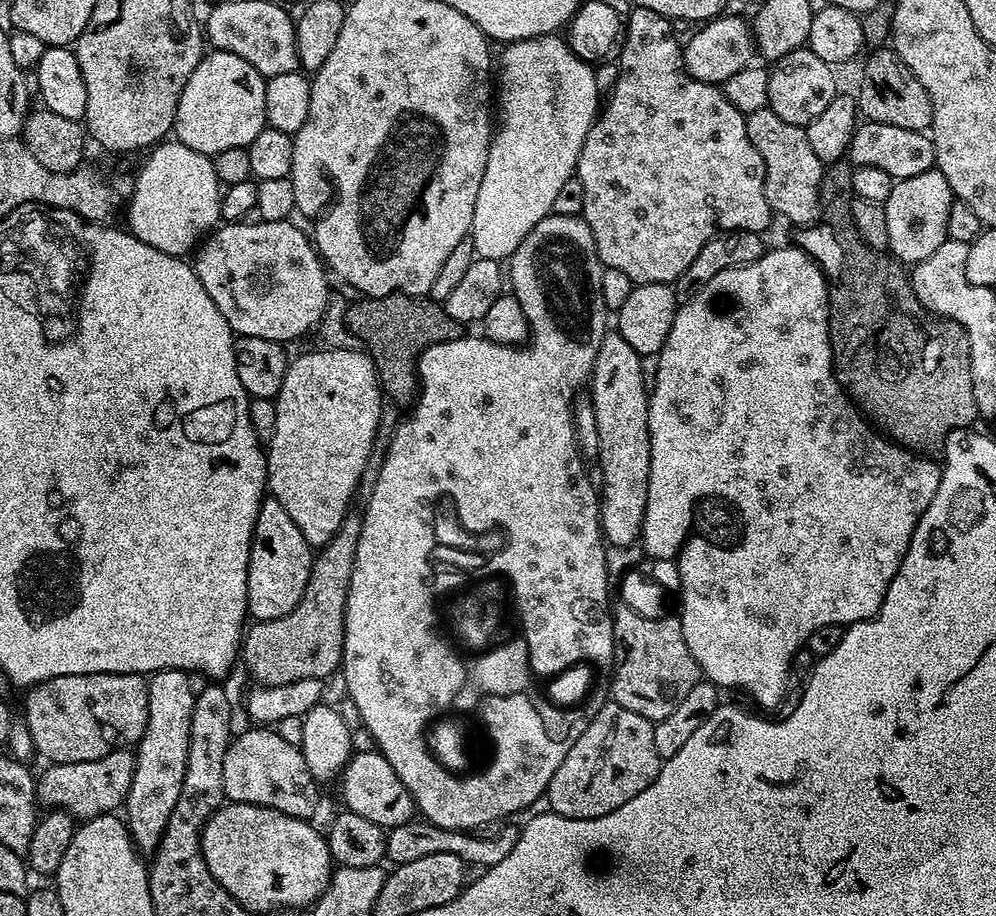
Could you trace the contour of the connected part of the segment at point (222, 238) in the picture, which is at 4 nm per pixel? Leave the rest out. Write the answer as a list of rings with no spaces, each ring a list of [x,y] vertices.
[[[291,219],[252,222],[224,222],[199,245],[194,267],[206,294],[214,298],[214,306],[222,310],[222,318],[233,333],[254,338],[270,338],[281,342],[296,340],[315,329],[323,318],[329,288],[322,263],[309,233],[292,225]]]

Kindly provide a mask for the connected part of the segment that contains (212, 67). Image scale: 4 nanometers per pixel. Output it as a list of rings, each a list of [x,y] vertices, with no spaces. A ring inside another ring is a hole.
[[[212,50],[203,56],[198,66],[194,66],[194,74],[190,74],[182,90],[176,111],[174,136],[190,149],[213,158],[222,150],[247,148],[254,142],[254,138],[258,138],[258,134],[267,123],[265,76],[258,74],[258,70],[254,70],[254,66],[246,62],[246,58],[238,58],[238,54]]]

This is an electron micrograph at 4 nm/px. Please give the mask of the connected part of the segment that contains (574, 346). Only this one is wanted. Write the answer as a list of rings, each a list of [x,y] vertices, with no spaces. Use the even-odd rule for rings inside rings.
[[[549,214],[549,215],[548,215],[548,216],[547,216],[547,217],[546,217],[546,218],[542,218],[542,222],[538,222],[538,226],[534,226],[534,230],[530,230],[530,234],[526,234],[526,238],[522,238],[522,242],[521,242],[521,243],[520,243],[520,245],[519,245],[519,246],[518,246],[518,250],[517,250],[517,251],[516,251],[516,253],[514,253],[514,255],[513,255],[513,256],[512,256],[512,257],[510,257],[510,267],[511,267],[511,270],[512,270],[512,286],[511,286],[511,289],[510,289],[510,292],[511,292],[511,295],[513,295],[513,296],[515,296],[515,298],[516,298],[516,300],[517,300],[517,302],[519,302],[519,304],[520,304],[520,308],[521,308],[521,309],[522,309],[522,311],[523,311],[523,312],[524,312],[524,317],[525,317],[525,318],[527,318],[527,319],[528,319],[528,331],[529,331],[529,333],[530,333],[530,335],[529,335],[529,337],[528,337],[528,339],[527,339],[527,341],[526,341],[526,343],[525,343],[525,344],[524,344],[524,345],[523,345],[523,346],[513,346],[513,345],[510,345],[510,344],[493,344],[493,343],[492,343],[492,341],[491,341],[491,340],[489,340],[489,339],[487,339],[487,338],[485,338],[485,337],[484,337],[484,336],[483,336],[483,335],[480,335],[480,334],[477,334],[477,336],[468,336],[468,334],[461,334],[461,336],[459,336],[459,337],[458,337],[458,338],[454,338],[454,339],[453,339],[453,340],[447,340],[447,341],[446,341],[446,342],[438,342],[438,343],[437,343],[437,344],[435,344],[435,345],[434,345],[434,346],[430,346],[430,347],[429,347],[429,348],[428,348],[428,349],[426,349],[426,350],[425,350],[425,352],[423,352],[423,353],[422,353],[422,355],[420,355],[420,362],[419,362],[419,364],[417,364],[417,366],[416,366],[416,374],[417,374],[417,377],[418,377],[418,395],[417,395],[417,397],[416,397],[416,399],[415,399],[415,401],[414,401],[414,403],[413,403],[413,404],[412,404],[412,405],[411,405],[411,408],[410,408],[410,411],[412,411],[412,413],[410,413],[410,414],[409,414],[409,416],[408,416],[408,413],[407,413],[407,415],[405,415],[405,416],[404,416],[404,417],[403,417],[403,419],[401,419],[401,421],[400,421],[400,423],[399,423],[399,424],[397,424],[397,425],[396,425],[396,433],[395,433],[395,434],[394,434],[394,436],[393,436],[393,438],[392,438],[392,441],[391,441],[391,442],[390,442],[390,448],[389,448],[389,454],[388,454],[388,457],[387,457],[387,458],[386,458],[386,460],[385,460],[385,462],[384,462],[384,463],[383,463],[383,469],[382,469],[382,470],[381,470],[381,473],[380,473],[380,475],[379,475],[379,479],[378,479],[378,482],[377,482],[377,483],[376,483],[376,485],[375,485],[375,489],[374,489],[374,494],[373,494],[373,495],[371,495],[371,497],[370,497],[370,502],[369,502],[369,503],[368,503],[368,504],[367,504],[367,505],[365,505],[365,506],[364,506],[364,507],[363,507],[363,508],[362,508],[362,519],[361,519],[361,521],[360,521],[360,537],[359,537],[359,538],[358,538],[358,546],[357,546],[357,547],[356,547],[356,557],[355,557],[355,558],[354,558],[354,574],[350,574],[350,590],[349,590],[349,591],[348,591],[348,597],[347,597],[347,598],[346,598],[346,606],[345,606],[345,607],[344,607],[344,663],[343,663],[343,665],[342,665],[342,673],[343,673],[343,676],[344,676],[344,678],[345,678],[345,680],[346,680],[346,690],[347,690],[347,691],[348,691],[348,697],[347,697],[347,699],[348,699],[348,700],[349,700],[349,701],[350,701],[350,704],[353,704],[353,706],[354,706],[354,707],[356,707],[356,712],[357,712],[357,714],[358,714],[358,715],[360,715],[360,720],[361,720],[361,722],[362,722],[362,723],[364,723],[364,728],[365,728],[365,730],[366,730],[366,731],[368,731],[368,732],[369,732],[369,734],[370,734],[370,735],[372,735],[372,740],[373,740],[373,742],[374,742],[374,743],[376,743],[376,744],[373,744],[373,745],[374,745],[374,748],[375,748],[375,751],[378,751],[378,752],[381,752],[381,754],[382,754],[382,755],[383,755],[383,756],[384,756],[384,757],[385,757],[385,758],[386,758],[386,762],[390,762],[390,766],[392,766],[392,767],[393,767],[393,768],[394,768],[394,774],[395,774],[395,775],[396,775],[396,777],[398,777],[398,778],[399,778],[399,779],[400,779],[400,780],[401,780],[401,782],[402,782],[402,783],[403,783],[403,784],[404,784],[404,785],[405,785],[405,786],[406,786],[406,790],[407,790],[407,791],[408,791],[408,793],[409,793],[409,795],[411,795],[411,796],[412,796],[412,802],[413,802],[413,805],[414,805],[414,808],[415,808],[415,811],[416,811],[416,812],[417,812],[417,813],[419,813],[419,815],[420,815],[420,812],[421,812],[421,814],[422,814],[422,815],[424,815],[424,816],[421,816],[421,817],[423,817],[423,819],[424,819],[424,820],[425,820],[425,821],[427,821],[427,823],[430,823],[430,824],[433,824],[433,825],[434,825],[434,826],[436,826],[436,827],[438,827],[438,828],[445,828],[445,829],[446,829],[446,830],[454,830],[454,831],[455,831],[455,832],[463,832],[463,831],[465,831],[465,830],[480,830],[480,829],[483,829],[483,828],[484,828],[484,827],[485,827],[485,826],[492,826],[492,825],[495,825],[495,824],[496,824],[496,823],[497,823],[497,822],[500,822],[500,821],[503,821],[503,820],[504,820],[504,819],[505,819],[505,818],[512,818],[512,815],[514,815],[514,814],[515,814],[515,812],[520,812],[520,811],[522,811],[522,810],[523,810],[523,808],[528,808],[528,807],[530,807],[530,806],[531,806],[531,804],[532,804],[532,803],[534,803],[534,802],[535,802],[535,800],[536,800],[536,799],[538,799],[538,798],[539,798],[539,796],[540,796],[540,799],[541,799],[541,797],[543,797],[543,796],[544,796],[544,795],[545,795],[545,793],[547,793],[547,791],[548,791],[548,783],[549,783],[549,782],[550,782],[550,778],[554,778],[554,770],[558,770],[558,766],[559,766],[559,765],[560,765],[560,763],[561,763],[561,762],[562,762],[562,758],[563,758],[563,757],[564,757],[564,754],[565,754],[565,751],[566,751],[566,744],[565,744],[565,741],[564,741],[564,740],[563,740],[563,739],[560,739],[560,738],[554,738],[554,737],[553,737],[553,735],[552,735],[552,733],[551,733],[551,732],[547,732],[547,730],[546,730],[546,729],[545,729],[545,728],[544,728],[544,727],[542,727],[542,725],[541,725],[541,723],[539,723],[539,722],[538,722],[538,717],[537,717],[537,715],[536,715],[536,713],[535,713],[535,712],[532,712],[532,707],[531,707],[531,706],[530,706],[530,705],[529,705],[529,704],[527,704],[527,702],[525,702],[525,700],[522,700],[522,699],[515,699],[515,700],[513,700],[513,699],[510,699],[510,700],[492,700],[492,704],[488,704],[488,709],[486,709],[486,715],[487,715],[487,716],[488,716],[488,728],[487,728],[487,730],[486,730],[486,736],[489,736],[489,738],[490,738],[490,739],[492,739],[492,761],[490,761],[490,762],[489,762],[489,764],[488,764],[488,769],[486,769],[486,770],[485,770],[485,772],[480,772],[480,773],[478,773],[478,774],[477,774],[477,776],[468,776],[468,777],[464,777],[464,774],[453,774],[453,773],[452,773],[452,772],[451,772],[451,771],[448,771],[448,770],[435,770],[435,771],[436,771],[436,772],[424,772],[424,756],[426,756],[426,750],[425,750],[425,749],[424,749],[424,747],[423,747],[423,746],[422,746],[422,730],[423,730],[423,729],[424,729],[424,728],[427,728],[427,727],[429,727],[429,725],[431,725],[431,724],[432,724],[432,723],[433,723],[433,721],[435,721],[435,720],[436,720],[436,719],[437,719],[437,718],[440,718],[440,717],[443,717],[443,716],[444,716],[444,715],[445,715],[445,713],[447,713],[447,712],[448,712],[448,700],[452,700],[452,692],[456,692],[456,688],[460,688],[460,676],[464,676],[464,672],[460,672],[460,664],[456,664],[456,659],[455,659],[455,658],[454,658],[454,657],[452,657],[452,652],[448,652],[448,644],[444,644],[444,640],[440,640],[440,636],[436,636],[436,627],[434,627],[434,626],[433,626],[433,624],[432,624],[432,595],[433,595],[433,594],[435,594],[435,593],[437,593],[437,592],[439,592],[439,591],[440,591],[440,589],[443,589],[443,588],[445,588],[445,587],[446,587],[446,584],[445,584],[445,582],[443,582],[443,581],[438,581],[438,578],[437,578],[437,577],[434,577],[434,575],[433,575],[433,574],[432,574],[432,571],[430,571],[430,566],[431,566],[431,562],[430,562],[430,550],[429,550],[429,546],[428,546],[428,544],[427,544],[427,543],[426,543],[426,542],[425,542],[425,541],[422,541],[422,540],[420,540],[420,541],[418,541],[418,540],[416,540],[416,532],[417,532],[417,530],[418,530],[418,520],[417,520],[417,518],[418,518],[418,515],[420,515],[420,516],[422,516],[422,515],[424,515],[424,514],[425,514],[425,512],[426,512],[426,510],[425,510],[425,506],[426,506],[426,502],[428,502],[428,501],[430,501],[430,500],[434,500],[434,502],[436,502],[436,501],[439,501],[439,500],[440,500],[440,499],[441,499],[441,496],[442,496],[442,495],[443,495],[443,494],[444,494],[444,493],[446,493],[446,492],[453,492],[453,494],[454,494],[454,495],[455,495],[455,496],[456,496],[456,501],[457,501],[457,502],[459,502],[459,503],[460,503],[460,513],[461,513],[461,514],[462,514],[462,515],[464,515],[464,521],[465,521],[465,522],[467,522],[467,524],[468,524],[468,526],[469,526],[469,528],[488,528],[488,524],[504,524],[504,528],[508,528],[508,536],[512,536],[512,544],[508,544],[508,552],[504,552],[504,553],[503,553],[503,556],[502,556],[502,557],[499,557],[499,558],[498,558],[498,567],[499,567],[499,569],[501,569],[501,570],[502,570],[502,571],[503,571],[503,572],[508,572],[508,576],[512,576],[512,580],[516,580],[516,592],[520,592],[520,608],[524,608],[524,624],[528,624],[528,641],[529,641],[529,642],[531,642],[531,643],[532,643],[532,660],[536,660],[536,668],[540,668],[540,672],[557,672],[557,670],[559,670],[559,669],[560,669],[560,668],[564,668],[564,667],[565,667],[565,666],[571,666],[571,665],[573,665],[573,664],[574,664],[574,662],[583,662],[583,661],[584,661],[584,660],[588,660],[588,661],[591,661],[591,662],[594,662],[594,665],[595,665],[595,666],[597,666],[597,670],[598,670],[598,671],[600,671],[600,673],[602,673],[602,674],[603,674],[603,675],[602,675],[602,676],[601,676],[601,677],[600,677],[600,681],[599,681],[599,682],[597,682],[597,683],[596,683],[596,684],[595,684],[595,685],[596,685],[596,686],[598,686],[598,687],[602,687],[602,688],[604,688],[604,689],[607,689],[607,688],[608,688],[608,687],[609,687],[609,684],[610,684],[610,678],[609,678],[609,673],[611,673],[611,671],[612,671],[612,669],[613,669],[613,667],[614,667],[614,645],[613,645],[613,642],[612,642],[612,621],[613,621],[613,619],[614,619],[614,616],[613,616],[613,613],[612,613],[612,612],[611,612],[611,611],[610,611],[610,608],[609,608],[609,612],[608,612],[608,584],[610,584],[610,577],[609,577],[609,575],[608,575],[608,560],[607,560],[607,551],[606,551],[606,544],[605,544],[605,539],[604,539],[604,534],[603,534],[603,532],[601,532],[601,531],[600,531],[600,498],[599,498],[599,495],[598,495],[598,488],[597,488],[597,485],[596,485],[596,484],[595,484],[595,483],[594,483],[594,480],[593,480],[593,484],[594,484],[594,485],[592,485],[592,480],[591,480],[591,478],[590,478],[590,477],[588,477],[588,472],[587,472],[587,470],[586,470],[586,469],[584,469],[584,463],[586,463],[586,460],[585,460],[585,457],[584,457],[584,456],[583,456],[583,455],[582,455],[582,453],[581,453],[581,450],[580,450],[580,448],[579,448],[579,446],[578,446],[578,445],[576,445],[576,422],[575,422],[575,419],[574,419],[574,399],[573,399],[573,400],[572,400],[572,395],[574,395],[574,394],[575,394],[575,392],[576,392],[576,391],[578,391],[578,390],[579,390],[579,388],[580,388],[580,387],[582,387],[582,386],[583,386],[583,384],[584,384],[584,387],[585,387],[585,385],[587,385],[587,384],[588,384],[588,383],[589,383],[589,380],[590,380],[590,377],[591,377],[591,375],[592,375],[592,371],[593,371],[593,370],[594,370],[594,362],[595,362],[595,361],[596,361],[596,359],[597,359],[597,358],[598,358],[598,346],[602,346],[602,338],[603,338],[603,337],[604,337],[604,335],[606,335],[606,334],[607,334],[607,332],[608,332],[608,331],[609,331],[609,330],[610,330],[610,313],[609,313],[609,311],[608,311],[608,307],[607,307],[607,306],[606,306],[606,302],[602,302],[602,274],[603,274],[603,273],[604,273],[604,270],[605,270],[605,267],[604,267],[604,265],[603,265],[603,264],[601,264],[601,263],[600,263],[600,259],[599,259],[599,258],[598,258],[598,254],[597,254],[597,253],[596,253],[596,247],[595,247],[595,246],[594,246],[594,234],[593,234],[593,233],[592,233],[592,231],[591,231],[591,230],[590,230],[590,226],[589,226],[589,225],[588,225],[588,223],[586,223],[586,221],[585,221],[585,220],[584,220],[584,219],[583,219],[583,218],[581,218],[581,217],[580,217],[580,216],[553,216],[553,215],[551,215],[551,214]]]

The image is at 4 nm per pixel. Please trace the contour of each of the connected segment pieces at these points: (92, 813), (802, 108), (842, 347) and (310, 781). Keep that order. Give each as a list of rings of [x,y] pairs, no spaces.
[[[117,750],[90,762],[49,763],[47,767],[36,781],[37,801],[43,807],[45,804],[45,809],[66,812],[83,822],[115,813],[123,805],[134,778],[136,758],[131,751]]]
[[[795,48],[771,65],[768,107],[778,114],[778,118],[782,118],[782,122],[807,126],[811,120],[818,118],[818,114],[822,114],[822,110],[826,110],[826,106],[830,106],[838,94],[836,76],[832,72],[835,72],[833,65],[822,62],[822,58],[818,58],[811,48]]]
[[[867,244],[863,248],[848,248],[848,252],[852,252],[852,276],[856,276],[856,288],[868,288],[868,292],[864,292],[864,296],[868,296],[868,300],[872,300],[872,308],[868,308],[868,320],[872,320],[872,324],[864,324],[864,328],[868,328],[868,332],[864,332],[864,336],[856,336],[856,340],[848,340],[848,344],[844,344],[844,340],[840,340],[840,336],[836,336],[836,349],[832,351],[832,370],[834,372],[840,368],[835,373],[836,380],[840,383],[840,387],[848,393],[848,399],[892,443],[899,444],[900,447],[906,448],[910,452],[915,452],[918,456],[925,458],[939,457],[943,453],[944,444],[948,441],[949,434],[956,432],[960,428],[971,429],[975,425],[972,423],[978,420],[976,399],[974,398],[974,390],[972,389],[970,338],[966,334],[964,327],[953,320],[943,318],[924,320],[923,314],[920,313],[922,305],[916,296],[913,285],[910,283],[909,273],[891,255],[874,248],[869,248]]]
[[[252,726],[228,745],[222,762],[222,782],[225,797],[233,804],[253,804],[299,820],[311,821],[320,804],[318,781],[310,774],[304,753],[268,726]]]

